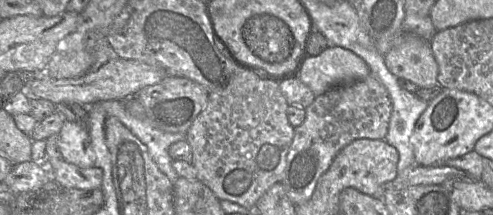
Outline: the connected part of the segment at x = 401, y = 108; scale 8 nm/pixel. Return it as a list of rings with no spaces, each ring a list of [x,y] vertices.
[[[367,48],[367,50],[362,51],[363,53],[360,53],[360,57],[368,64],[371,74],[377,77],[386,87],[392,100],[392,113],[390,116],[389,128],[385,141],[395,147],[398,151],[399,160],[397,174],[400,174],[415,165],[411,135],[417,120],[427,108],[430,101],[424,101],[418,98],[415,93],[401,88],[399,85],[399,79],[388,70],[384,62],[384,56],[375,48]]]

